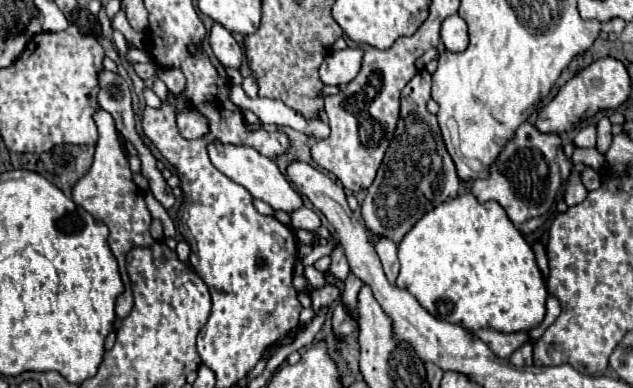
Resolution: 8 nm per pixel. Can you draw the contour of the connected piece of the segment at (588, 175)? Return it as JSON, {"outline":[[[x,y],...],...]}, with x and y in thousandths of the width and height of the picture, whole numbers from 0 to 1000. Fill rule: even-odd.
{"outline":[[[926,430],[926,436],[919,441],[919,472],[923,472],[923,482],[926,482],[929,492],[942,487],[942,482],[948,477],[948,451],[945,451],[945,441]]]}

